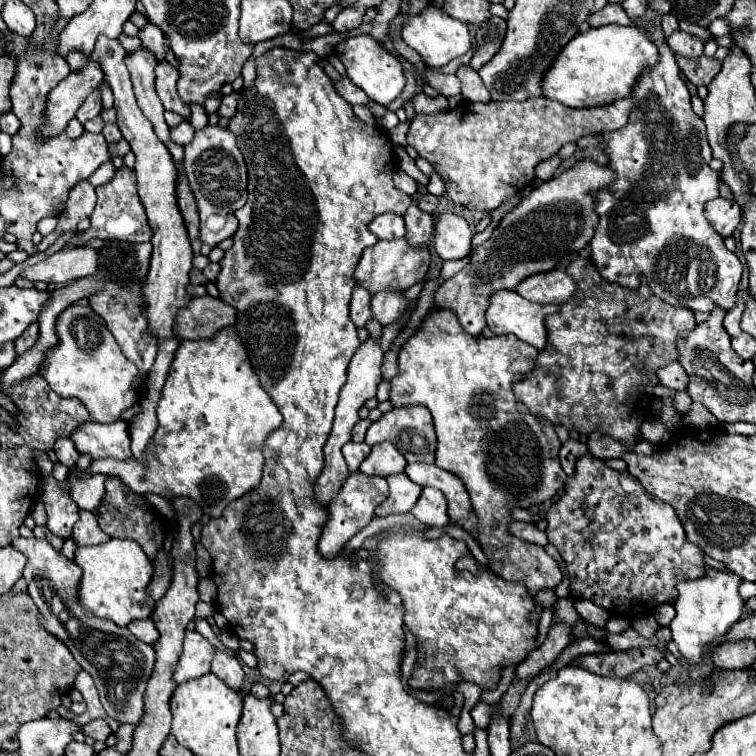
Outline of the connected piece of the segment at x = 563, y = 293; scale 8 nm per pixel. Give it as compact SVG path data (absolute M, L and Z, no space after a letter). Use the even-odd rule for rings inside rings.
M552 270L520 282L516 292L536 304L564 304L576 292L576 280L566 270Z

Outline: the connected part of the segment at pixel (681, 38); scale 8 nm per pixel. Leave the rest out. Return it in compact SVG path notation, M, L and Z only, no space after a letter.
M676 30L672 36L666 38L668 40L668 46L676 52L676 54L682 54L682 56L688 56L688 58L698 58L702 56L704 52L704 40L684 32L684 30Z

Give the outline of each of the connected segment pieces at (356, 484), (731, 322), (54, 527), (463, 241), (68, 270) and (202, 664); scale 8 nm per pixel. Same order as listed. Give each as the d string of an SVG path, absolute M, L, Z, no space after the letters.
M354 472L342 486L338 498L328 506L328 520L326 526L322 530L320 542L318 542L318 552L320 556L324 556L326 560L332 560L340 554L340 550L344 548L344 544L358 534L364 526L368 526L368 522L374 518L374 510L378 508L378 504L382 504L388 498L388 484L386 478L382 476L366 476L362 472Z
M740 290L736 294L736 306L732 310L728 310L726 318L724 318L724 328L728 330L728 334L734 338L738 336L742 330L740 330L740 318L742 318L742 312L744 312L744 300L748 300L750 294L748 290Z
M54 476L40 478L38 486L42 490L42 502L44 502L46 512L48 512L48 524L46 526L54 534L58 534L62 538L70 538L72 526L80 518L78 504L70 498L70 492L60 490L60 482Z
M446 212L438 216L434 248L442 260L460 260L470 254L472 236L474 234L462 216Z
M88 246L80 248L62 248L60 252L52 254L50 258L26 266L22 270L22 278L30 282L54 282L54 284L66 284L84 276L90 276L98 268L98 252Z
M186 632L182 654L176 662L176 668L172 672L172 678L176 684L188 682L192 678L200 678L210 672L214 646L202 638L198 632Z

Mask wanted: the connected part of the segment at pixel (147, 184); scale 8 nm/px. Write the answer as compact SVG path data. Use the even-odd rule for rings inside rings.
M100 36L94 52L90 58L102 68L104 72L104 82L112 88L114 94L114 108L118 114L118 128L122 136L128 140L132 146L132 152L136 154L136 178L138 178L138 194L140 200L146 208L146 216L150 222L150 228L154 232L152 236L152 262L150 262L150 272L146 278L144 286L144 300L146 300L146 314L150 322L150 336L154 338L172 338L172 326L174 326L174 316L176 312L186 306L190 300L186 286L190 283L189 272L192 270L192 246L188 232L185 227L184 218L178 204L176 204L176 166L174 160L168 152L168 148L160 142L160 138L154 134L152 124L148 118L144 118L140 106L136 104L134 90L132 90L132 80L126 68L126 56L128 52L122 48L120 40L104 38Z

